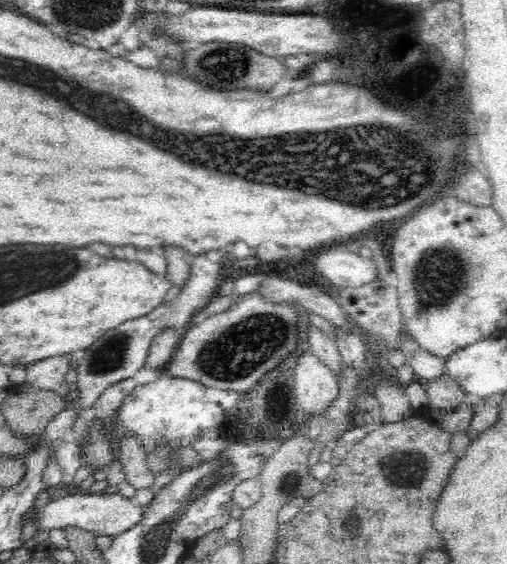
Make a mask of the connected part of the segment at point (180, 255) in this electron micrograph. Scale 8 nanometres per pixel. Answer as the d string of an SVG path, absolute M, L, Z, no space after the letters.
M173 246L173 248L165 248L165 252L161 252L164 255L164 259L167 263L167 270L164 275L171 283L171 288L165 296L165 300L170 300L185 286L185 282L189 280L189 274L191 274L192 263L187 260L192 254L185 252L183 248L179 246Z

